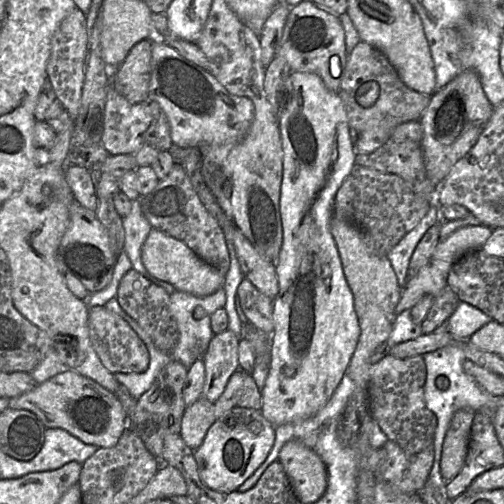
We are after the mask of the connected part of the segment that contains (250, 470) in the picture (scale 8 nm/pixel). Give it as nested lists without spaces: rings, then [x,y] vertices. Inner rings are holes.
[[[235,406],[231,411],[210,426],[203,442],[194,450],[202,482],[220,492],[238,490],[265,461],[275,438],[274,425],[263,416],[260,410]]]

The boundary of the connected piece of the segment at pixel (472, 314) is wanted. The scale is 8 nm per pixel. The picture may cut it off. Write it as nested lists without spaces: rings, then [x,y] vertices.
[[[460,302],[447,321],[448,331],[457,340],[469,340],[476,331],[491,320],[493,319],[480,309],[465,302]]]

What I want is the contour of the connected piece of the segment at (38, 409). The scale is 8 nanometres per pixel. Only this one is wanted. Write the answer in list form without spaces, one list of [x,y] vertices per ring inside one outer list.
[[[74,371],[58,374],[44,383],[37,384],[31,391],[10,399],[8,408],[28,410],[39,418],[46,429],[63,429],[85,444],[99,448],[116,446],[123,432],[128,428],[128,414],[118,398],[100,384]]]

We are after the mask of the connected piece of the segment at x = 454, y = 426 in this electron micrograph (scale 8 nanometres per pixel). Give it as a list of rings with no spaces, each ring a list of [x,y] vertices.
[[[457,410],[444,437],[440,459],[440,473],[445,482],[452,480],[462,469],[469,445],[474,412]]]

